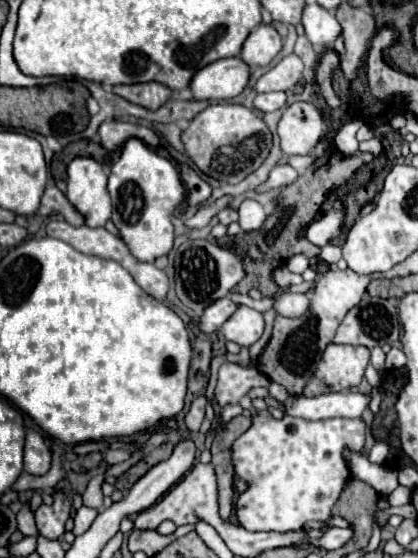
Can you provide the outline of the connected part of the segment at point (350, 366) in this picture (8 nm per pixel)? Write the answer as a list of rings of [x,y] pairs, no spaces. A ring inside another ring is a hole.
[[[329,344],[303,394],[317,396],[327,392],[343,392],[351,386],[359,386],[367,364],[369,348]]]

